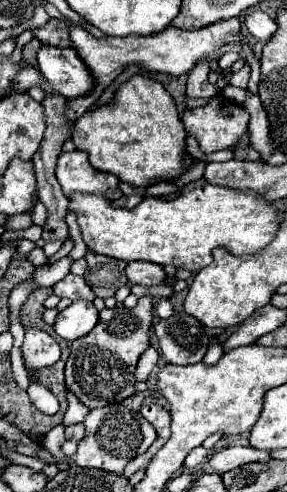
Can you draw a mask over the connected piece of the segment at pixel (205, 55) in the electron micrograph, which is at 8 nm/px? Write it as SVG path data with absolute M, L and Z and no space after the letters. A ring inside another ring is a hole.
M231 17L229 21L219 21L213 23L209 27L197 29L197 31L181 31L177 27L167 27L165 31L159 31L155 35L127 35L127 37L93 37L87 29L79 27L79 25L71 25L69 37L73 43L73 49L77 51L77 55L81 57L81 61L87 65L89 73L95 75L93 77L93 91L75 99L67 99L67 109L65 109L65 117L67 123L75 123L75 119L79 119L85 111L89 111L97 99L103 95L103 91L117 79L117 75L127 67L137 63L139 67L147 69L147 71L161 71L161 73L169 73L169 75L183 75L187 73L199 59L213 59L217 55L217 51L231 43L231 41L239 41L237 37L241 33L241 21L239 17Z

